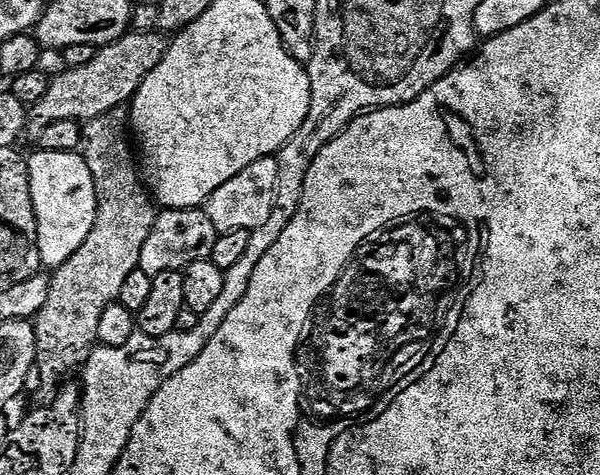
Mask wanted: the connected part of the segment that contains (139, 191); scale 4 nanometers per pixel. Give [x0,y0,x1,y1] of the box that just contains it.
[33,107,156,402]

